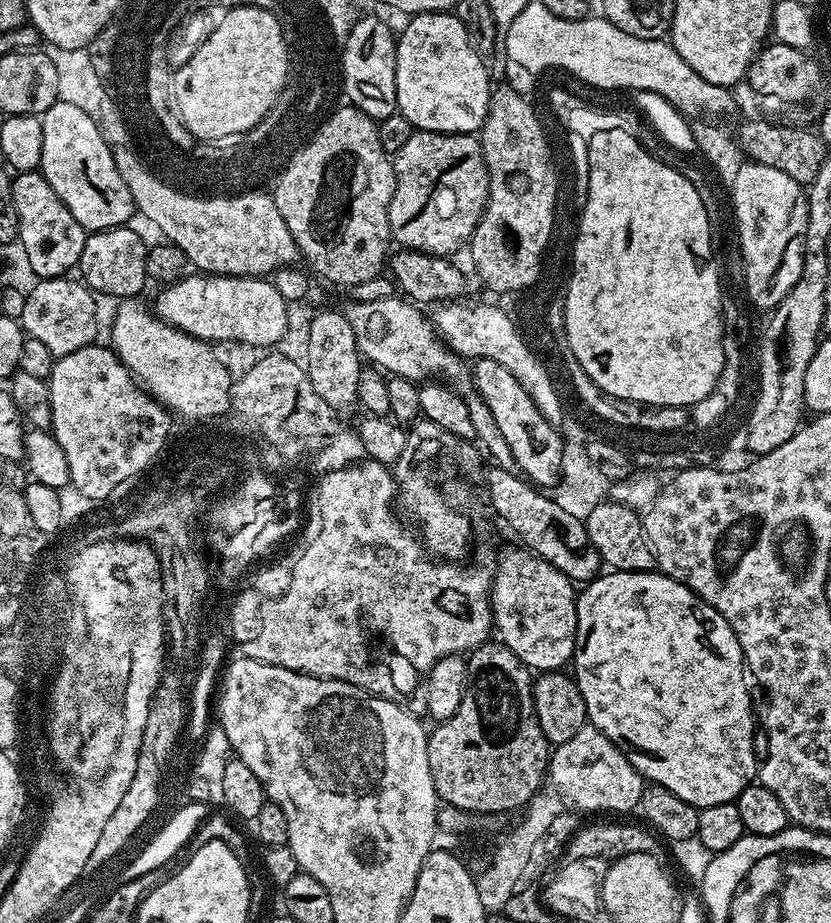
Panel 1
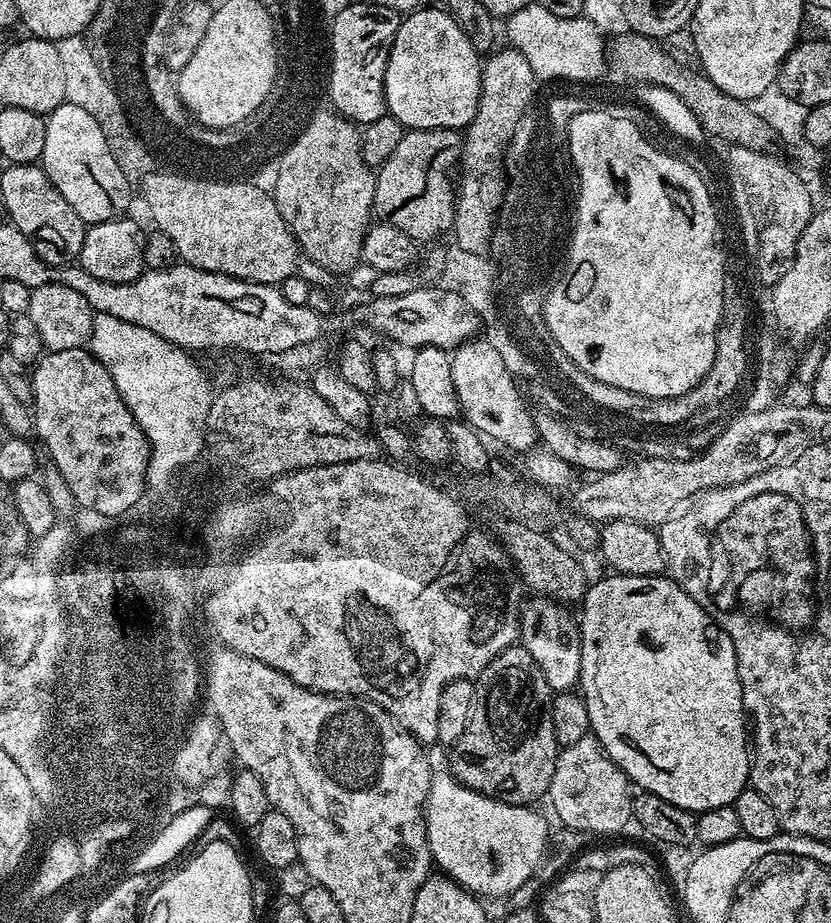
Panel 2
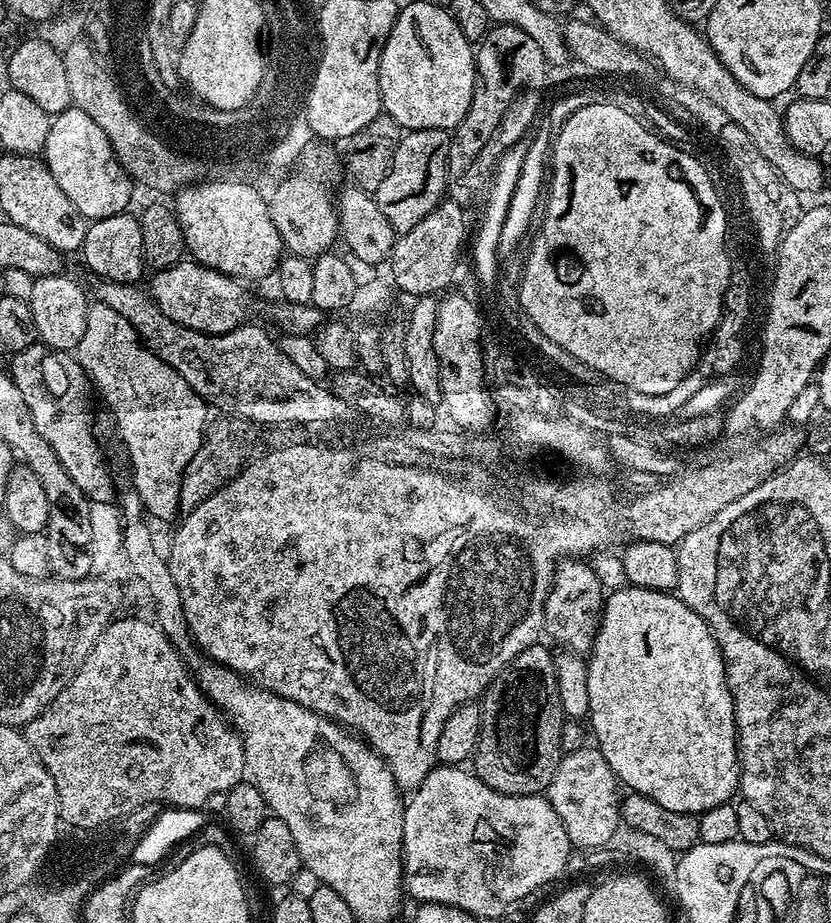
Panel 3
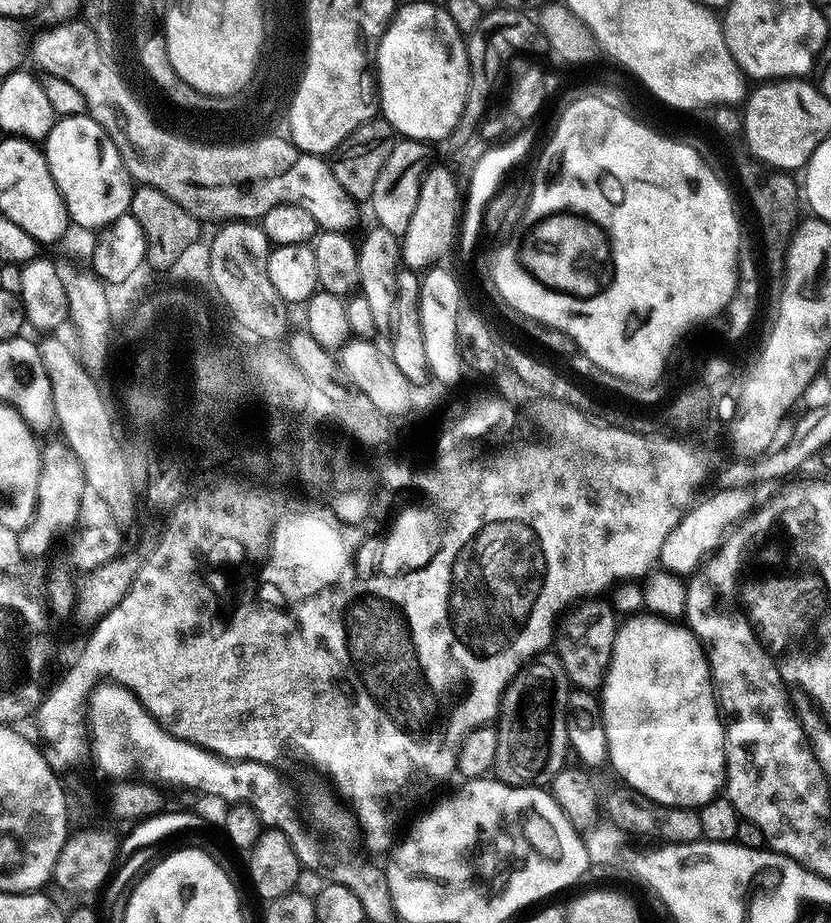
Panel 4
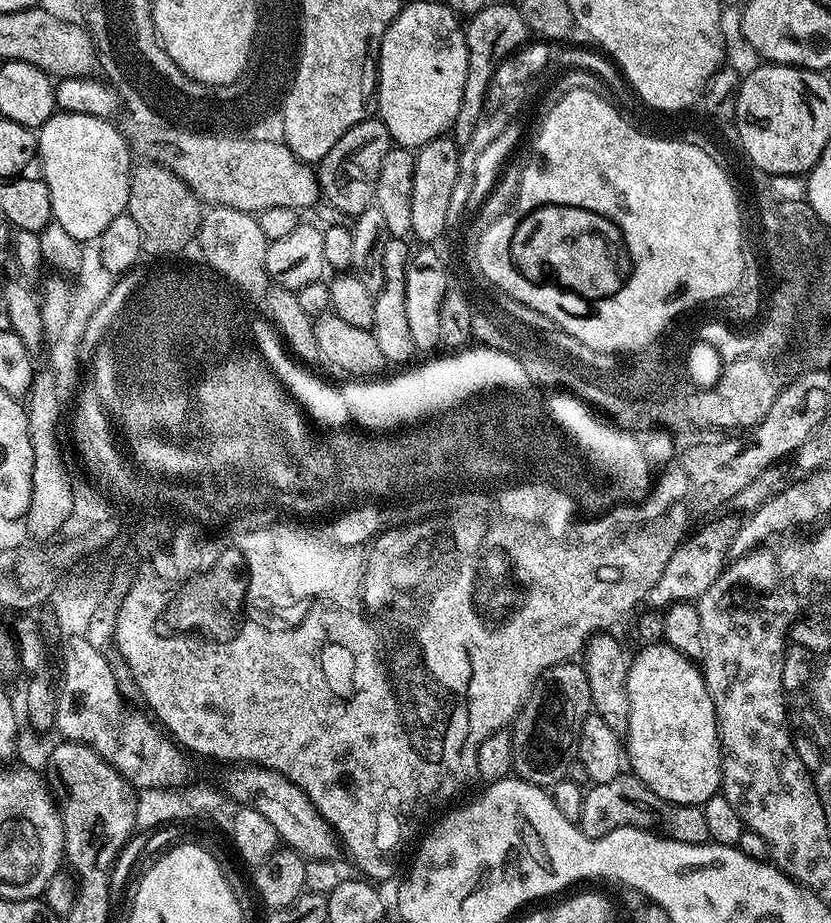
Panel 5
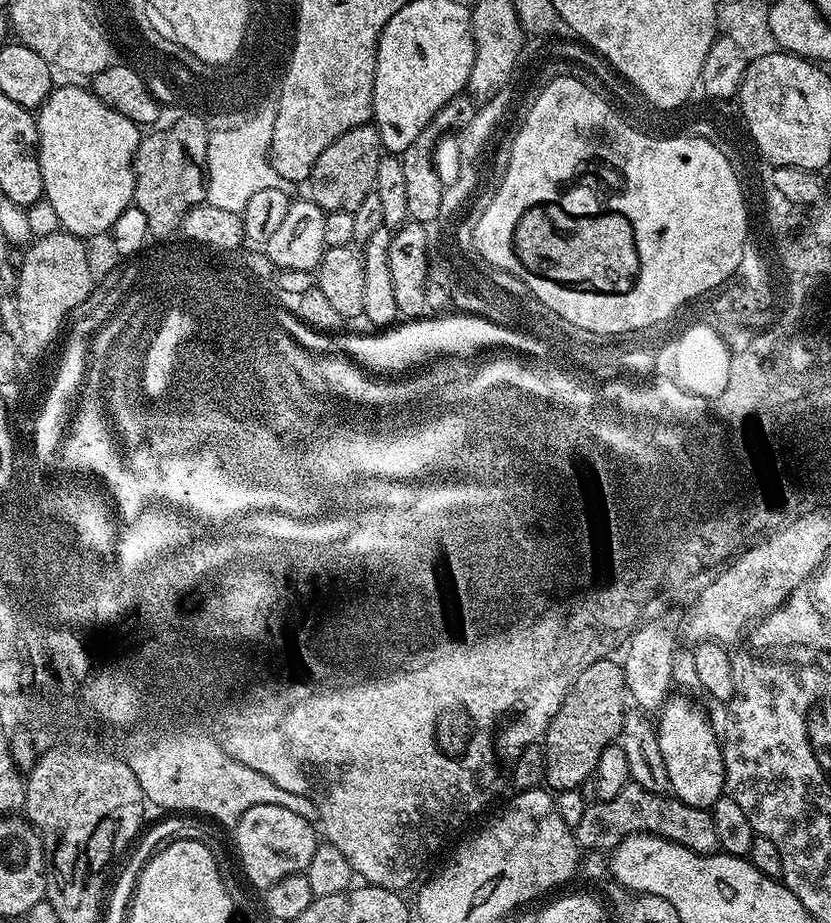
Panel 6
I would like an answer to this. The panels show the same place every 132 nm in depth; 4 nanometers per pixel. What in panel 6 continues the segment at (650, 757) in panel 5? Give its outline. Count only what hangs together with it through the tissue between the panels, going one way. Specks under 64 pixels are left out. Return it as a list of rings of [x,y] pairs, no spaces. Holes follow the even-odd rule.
[[[672,694],[659,709],[654,727],[662,762],[666,762],[669,789],[675,799],[690,806],[711,809],[714,801],[725,795],[724,750],[721,737],[708,725],[708,716],[695,704],[695,699],[684,694]]]

